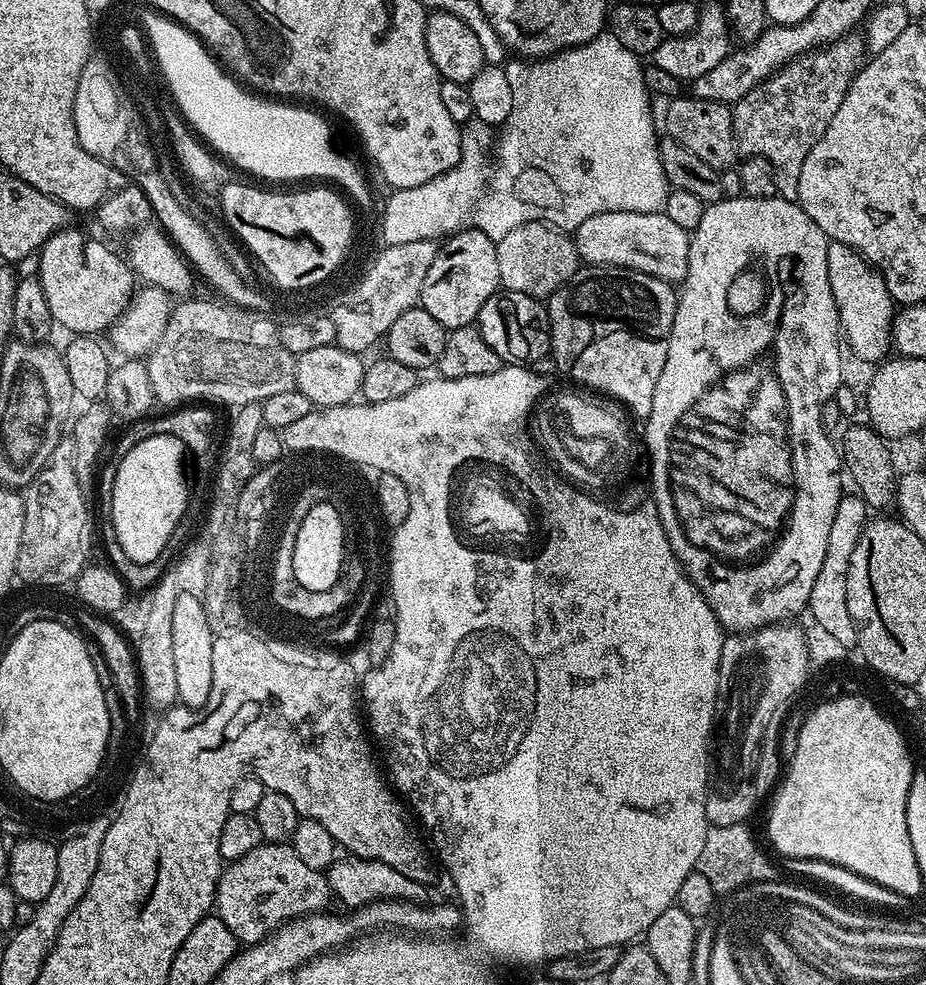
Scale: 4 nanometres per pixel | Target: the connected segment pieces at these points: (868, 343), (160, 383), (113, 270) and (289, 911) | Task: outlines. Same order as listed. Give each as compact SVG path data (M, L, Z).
M837 240L831 241L826 250L826 270L846 344L852 347L853 354L860 360L883 361L892 348L894 315L894 301L886 282L859 252Z
M184 298L173 307L170 318L166 322L166 330L162 330L162 338L154 346L154 350L148 353L146 363L148 373L150 374L150 386L152 387L152 395L155 403L168 404L164 406L180 406L185 402L212 402L208 400L217 400L220 404L232 404L231 406L239 406L241 404L259 405L266 398L270 398L270 394L278 394L281 390L290 390L296 387L295 382L295 364L296 356L290 350L286 350L286 346L282 346L280 341L280 329L274 323L271 324L267 319L267 315L255 311L248 311L245 308L229 306L227 303L215 304L212 300L192 300L193 298Z
M75 226L56 232L40 248L38 275L46 303L57 325L69 328L72 334L100 334L128 307L134 295L134 273L123 259L120 260L100 240L91 240Z
M291 843L259 844L250 854L231 861L221 871L220 881L216 887L215 915L220 917L226 926L235 934L241 945L258 944L271 936L276 929L281 928L290 920L297 920L299 916L308 916L312 912L323 912L329 907L328 900L333 899L332 891L328 889L328 878L323 871L306 866L299 858Z

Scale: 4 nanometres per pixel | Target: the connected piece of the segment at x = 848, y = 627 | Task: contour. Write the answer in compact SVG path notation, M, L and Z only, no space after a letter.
M859 494L841 495L838 510L834 510L834 522L830 525L830 542L826 542L826 558L822 558L822 570L818 570L818 578L814 578L814 587L810 590L810 598L806 609L812 615L813 625L842 642L848 650L855 649L856 623L850 618L850 606L846 606L846 574L850 570L850 554L854 554L854 546L864 533L864 526L870 519L870 509Z

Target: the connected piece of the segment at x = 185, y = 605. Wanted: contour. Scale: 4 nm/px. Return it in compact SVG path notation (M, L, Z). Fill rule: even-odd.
M177 591L174 598L176 601L170 605L172 613L170 631L174 642L178 700L187 708L199 710L210 698L210 686L214 678L213 632L210 630L210 622L206 622L204 602L195 591Z

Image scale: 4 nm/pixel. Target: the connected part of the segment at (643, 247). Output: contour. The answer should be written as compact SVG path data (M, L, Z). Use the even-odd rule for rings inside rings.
M603 212L594 214L582 222L582 226L574 229L576 249L581 261L588 266L615 266L617 268L633 268L660 280L669 282L683 281L688 269L690 254L690 234L682 230L675 222L670 222L663 212Z

